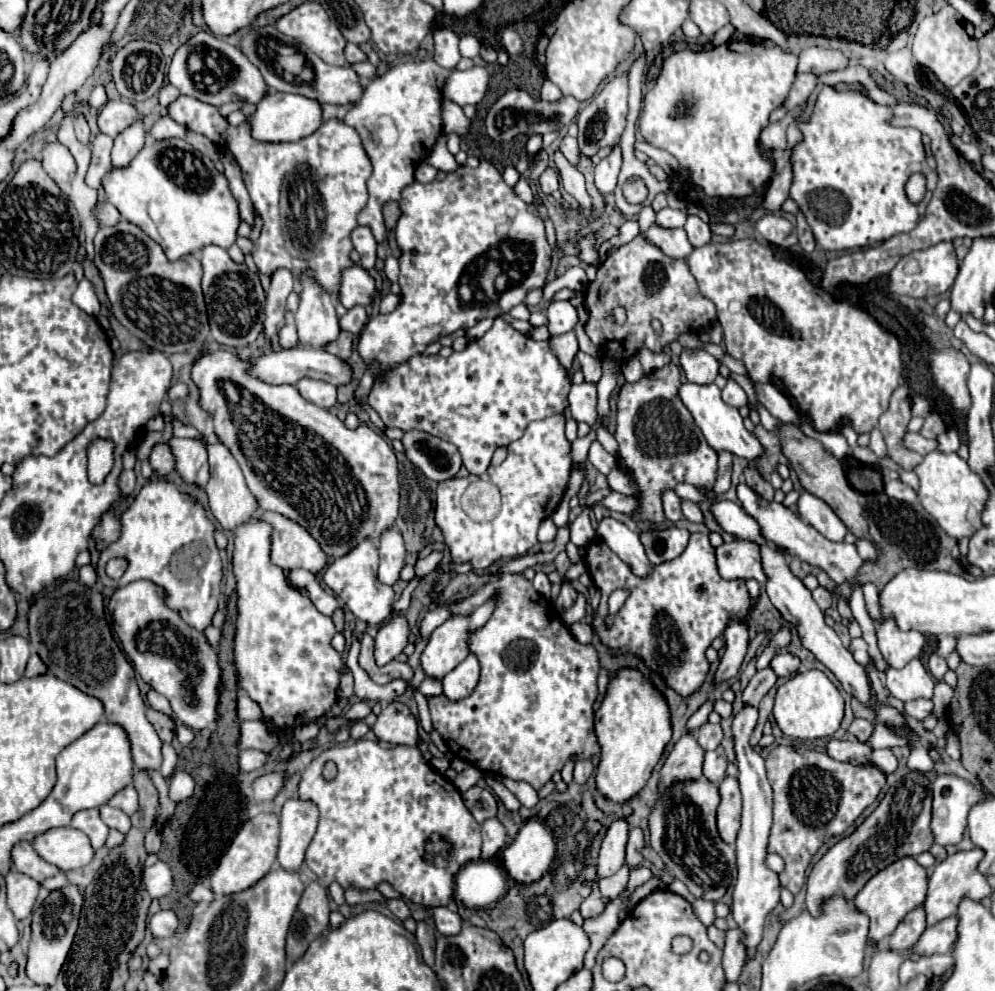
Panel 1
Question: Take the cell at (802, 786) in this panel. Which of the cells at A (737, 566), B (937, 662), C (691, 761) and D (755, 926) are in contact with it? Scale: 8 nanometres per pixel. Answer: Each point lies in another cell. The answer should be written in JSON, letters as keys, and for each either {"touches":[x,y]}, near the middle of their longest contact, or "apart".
{"A":"apart","B":"apart","C":"apart","D":{"touches":[772,802]}}

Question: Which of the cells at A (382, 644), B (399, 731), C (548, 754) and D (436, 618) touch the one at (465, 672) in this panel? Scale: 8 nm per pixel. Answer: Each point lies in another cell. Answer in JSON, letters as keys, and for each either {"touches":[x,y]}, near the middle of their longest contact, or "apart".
{"A":"apart","B":"apart","C":{"touches":[475,685]},"D":"apart"}

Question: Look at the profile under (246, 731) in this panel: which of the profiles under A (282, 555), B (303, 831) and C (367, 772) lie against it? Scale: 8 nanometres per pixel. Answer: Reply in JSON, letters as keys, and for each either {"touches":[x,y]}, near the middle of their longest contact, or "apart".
{"A":"apart","B":"apart","C":"apart"}

